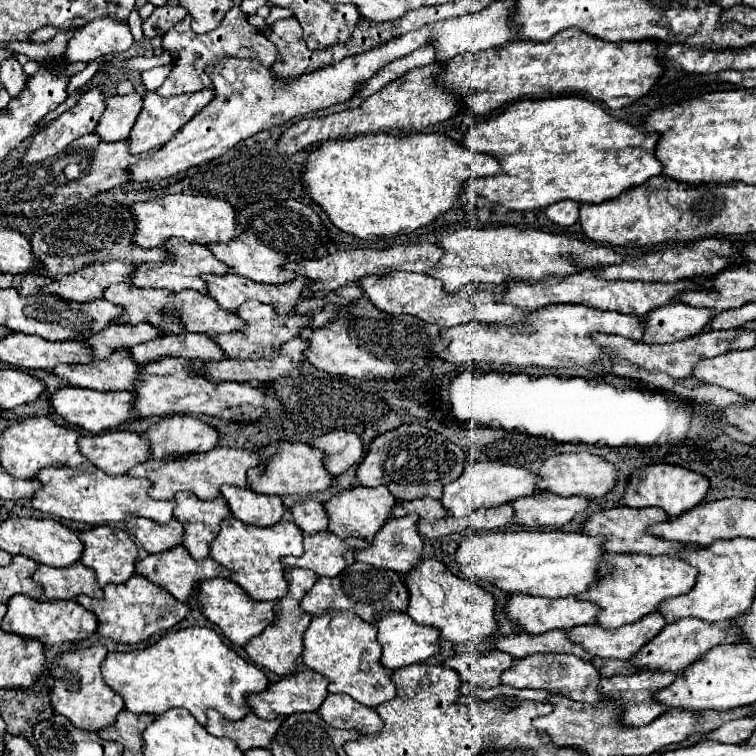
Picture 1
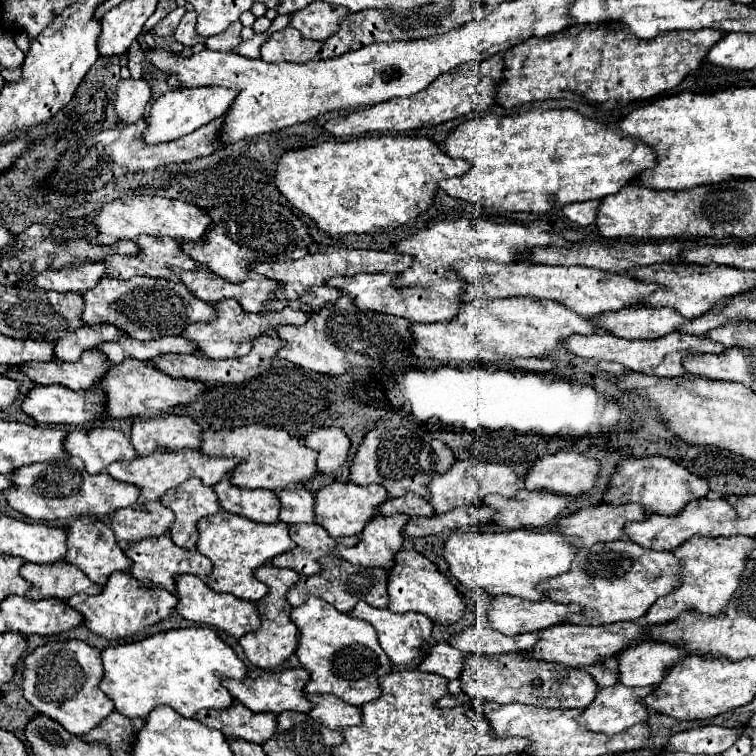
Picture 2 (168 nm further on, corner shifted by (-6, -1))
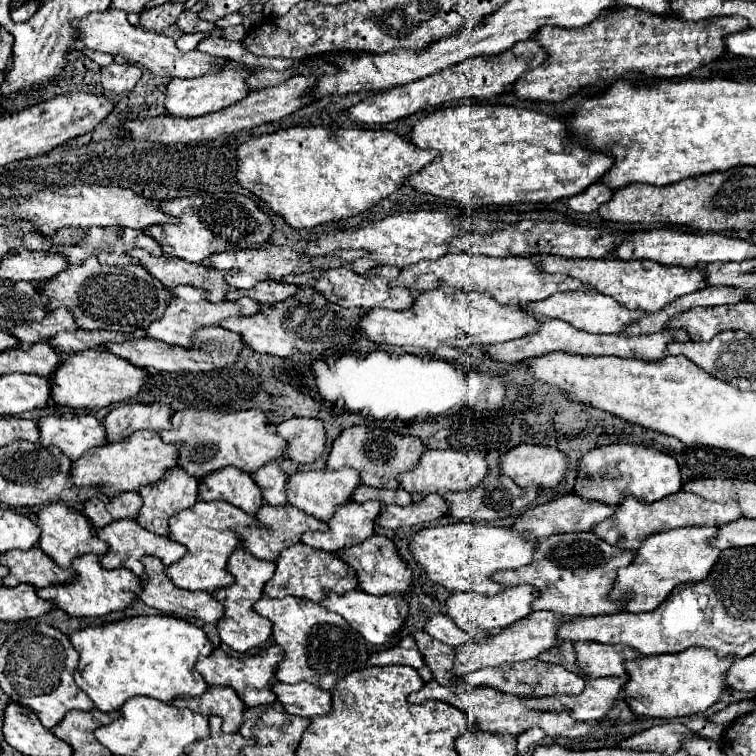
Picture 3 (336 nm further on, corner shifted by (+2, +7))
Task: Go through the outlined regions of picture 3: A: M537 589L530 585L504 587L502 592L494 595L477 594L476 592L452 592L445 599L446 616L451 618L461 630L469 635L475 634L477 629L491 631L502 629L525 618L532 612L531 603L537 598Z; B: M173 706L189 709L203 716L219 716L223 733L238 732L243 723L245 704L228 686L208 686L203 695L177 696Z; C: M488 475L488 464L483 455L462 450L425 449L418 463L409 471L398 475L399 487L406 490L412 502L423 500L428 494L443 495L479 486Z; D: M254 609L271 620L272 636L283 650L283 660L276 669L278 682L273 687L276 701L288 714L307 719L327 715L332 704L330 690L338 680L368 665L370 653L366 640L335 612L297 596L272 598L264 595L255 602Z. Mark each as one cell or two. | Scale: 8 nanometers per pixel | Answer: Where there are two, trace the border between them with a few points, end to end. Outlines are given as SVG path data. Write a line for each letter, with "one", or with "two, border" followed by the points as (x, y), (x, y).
A: one
B: one
C: one
D: two, border (278, 682), (296, 683), (298, 681), (307, 681), (329, 691)

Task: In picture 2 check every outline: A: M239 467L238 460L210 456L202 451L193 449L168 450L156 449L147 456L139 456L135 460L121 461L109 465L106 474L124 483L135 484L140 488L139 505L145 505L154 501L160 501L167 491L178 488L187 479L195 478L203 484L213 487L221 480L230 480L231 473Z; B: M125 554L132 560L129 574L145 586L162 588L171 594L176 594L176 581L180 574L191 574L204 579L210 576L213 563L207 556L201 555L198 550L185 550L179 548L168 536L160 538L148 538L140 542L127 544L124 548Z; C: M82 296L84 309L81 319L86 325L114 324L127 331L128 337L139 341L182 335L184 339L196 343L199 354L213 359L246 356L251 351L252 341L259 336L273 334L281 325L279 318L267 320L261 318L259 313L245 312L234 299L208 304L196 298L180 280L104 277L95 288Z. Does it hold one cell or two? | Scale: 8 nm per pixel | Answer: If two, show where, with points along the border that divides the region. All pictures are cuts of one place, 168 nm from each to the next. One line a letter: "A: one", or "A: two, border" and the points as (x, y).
A: one
B: one
C: two, border (214, 305), (215, 317), (213, 319), (190, 323), (183, 330), (182, 334)

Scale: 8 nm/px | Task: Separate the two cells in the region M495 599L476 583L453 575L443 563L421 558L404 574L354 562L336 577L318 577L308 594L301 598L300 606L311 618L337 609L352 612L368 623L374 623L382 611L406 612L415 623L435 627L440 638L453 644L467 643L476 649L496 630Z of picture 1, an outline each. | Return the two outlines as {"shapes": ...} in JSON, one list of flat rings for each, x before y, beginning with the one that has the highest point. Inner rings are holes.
{"shapes":[[[421,558,413,569,402,574,402,582,408,591,406,615,415,623,435,627,440,638,453,644,467,643,476,649,494,635,496,598,467,578,453,575,443,563]],[[361,562,352,563,336,577,318,577,300,602,301,610,311,618,324,611,337,609,352,612,368,623,374,623,382,611,406,612,408,605,408,591,403,585,402,574]]]}

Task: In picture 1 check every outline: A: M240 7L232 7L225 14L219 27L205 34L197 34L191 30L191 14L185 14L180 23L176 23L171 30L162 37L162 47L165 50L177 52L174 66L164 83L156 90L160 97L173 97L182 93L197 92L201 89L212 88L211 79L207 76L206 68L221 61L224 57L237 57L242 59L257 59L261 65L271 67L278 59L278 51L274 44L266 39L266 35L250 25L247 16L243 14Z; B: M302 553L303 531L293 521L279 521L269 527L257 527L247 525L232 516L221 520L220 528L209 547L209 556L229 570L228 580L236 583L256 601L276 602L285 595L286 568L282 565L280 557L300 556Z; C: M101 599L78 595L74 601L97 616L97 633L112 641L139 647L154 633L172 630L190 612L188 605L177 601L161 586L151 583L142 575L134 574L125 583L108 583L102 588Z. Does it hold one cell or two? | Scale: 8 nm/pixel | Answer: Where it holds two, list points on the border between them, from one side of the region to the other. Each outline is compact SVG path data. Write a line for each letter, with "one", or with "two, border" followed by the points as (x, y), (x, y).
A: one
B: one
C: one

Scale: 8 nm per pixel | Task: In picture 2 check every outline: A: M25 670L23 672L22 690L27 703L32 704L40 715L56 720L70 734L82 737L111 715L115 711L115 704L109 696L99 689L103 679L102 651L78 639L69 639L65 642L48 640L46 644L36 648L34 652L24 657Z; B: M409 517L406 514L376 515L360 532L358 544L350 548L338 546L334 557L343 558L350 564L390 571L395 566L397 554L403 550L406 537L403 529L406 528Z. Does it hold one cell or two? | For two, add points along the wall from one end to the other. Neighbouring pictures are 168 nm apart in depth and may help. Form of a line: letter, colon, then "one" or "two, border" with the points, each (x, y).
A: one
B: one

